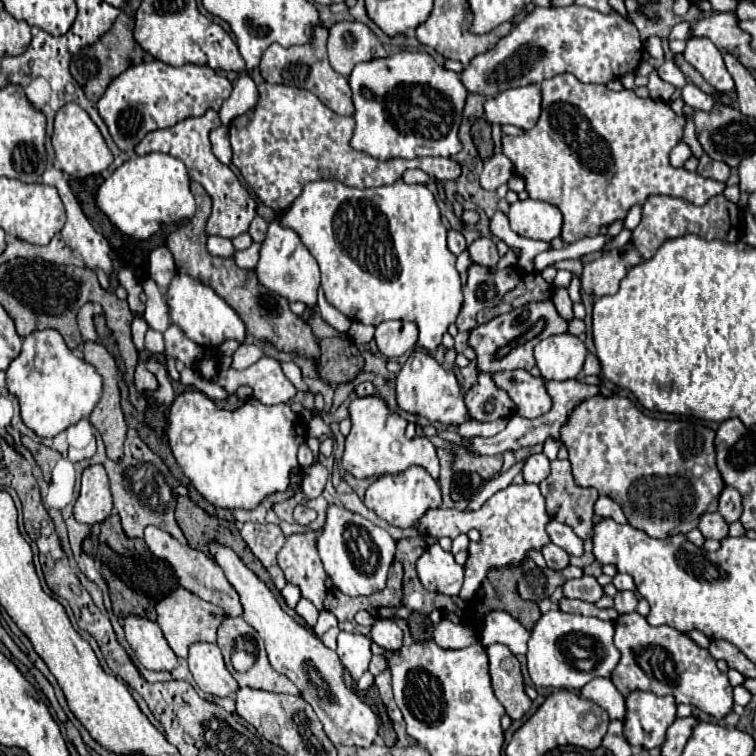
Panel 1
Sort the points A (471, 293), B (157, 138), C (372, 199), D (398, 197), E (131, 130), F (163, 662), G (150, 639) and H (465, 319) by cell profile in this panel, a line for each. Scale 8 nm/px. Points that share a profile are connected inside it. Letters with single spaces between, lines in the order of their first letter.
A H
B
C D
E
F G

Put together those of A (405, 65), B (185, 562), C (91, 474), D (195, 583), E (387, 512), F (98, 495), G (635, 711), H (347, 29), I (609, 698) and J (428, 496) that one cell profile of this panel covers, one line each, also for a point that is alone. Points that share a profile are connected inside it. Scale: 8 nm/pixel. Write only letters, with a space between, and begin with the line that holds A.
A
B D
C F
E J
G
H
I

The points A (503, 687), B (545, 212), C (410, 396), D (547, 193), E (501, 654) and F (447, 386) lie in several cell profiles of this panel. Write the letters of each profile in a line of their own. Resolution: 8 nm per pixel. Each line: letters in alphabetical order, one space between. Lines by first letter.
A E
B
C F
D

